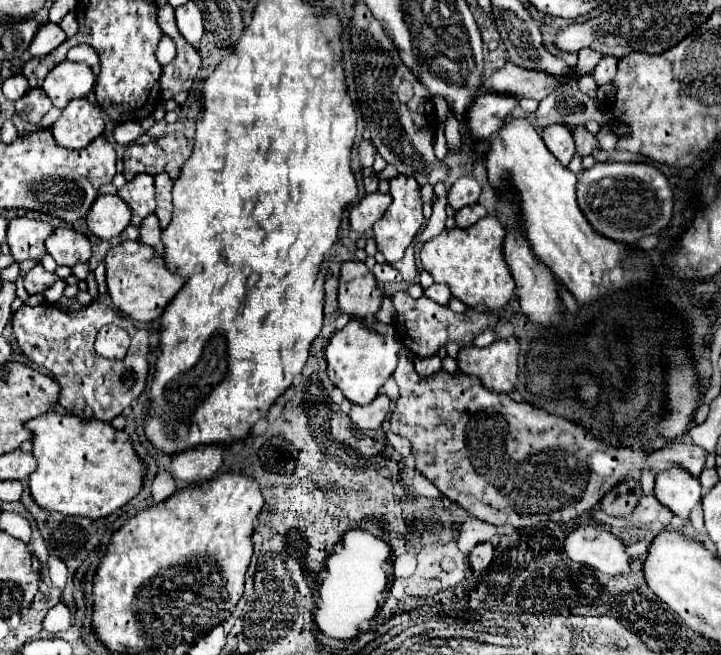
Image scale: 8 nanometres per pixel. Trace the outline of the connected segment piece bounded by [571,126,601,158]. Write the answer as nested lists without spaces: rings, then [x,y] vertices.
[[[571,126],[573,132],[575,132],[575,144],[577,144],[577,154],[583,158],[583,156],[591,156],[593,152],[601,150],[599,148],[599,142],[597,138],[585,128],[585,126]]]

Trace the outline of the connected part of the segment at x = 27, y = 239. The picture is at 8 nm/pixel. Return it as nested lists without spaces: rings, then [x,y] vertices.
[[[15,218],[9,222],[7,244],[11,248],[11,256],[17,262],[23,260],[41,260],[45,250],[45,240],[53,234],[53,226],[43,220],[33,218]]]

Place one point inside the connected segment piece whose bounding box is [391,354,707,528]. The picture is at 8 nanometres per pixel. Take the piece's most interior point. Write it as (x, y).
(521, 466)

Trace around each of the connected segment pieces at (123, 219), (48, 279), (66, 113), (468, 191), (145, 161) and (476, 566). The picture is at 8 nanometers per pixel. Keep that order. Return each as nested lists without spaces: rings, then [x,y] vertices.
[[[117,194],[97,196],[87,214],[89,230],[101,240],[119,236],[129,226],[129,220],[131,220],[129,206],[125,206],[125,202],[121,202]]]
[[[37,264],[25,276],[25,290],[29,294],[39,294],[39,292],[45,292],[47,288],[51,288],[57,280],[59,280],[59,276],[55,272],[47,272],[41,264]]]
[[[87,98],[73,100],[65,106],[59,120],[51,126],[53,136],[59,146],[77,150],[85,148],[93,142],[93,138],[101,136],[105,130],[103,112],[97,104]]]
[[[459,178],[447,194],[447,202],[453,210],[461,210],[463,206],[475,204],[481,194],[481,186],[475,178]]]
[[[181,134],[163,136],[145,144],[133,144],[123,154],[123,162],[125,162],[123,176],[131,180],[141,172],[147,172],[151,176],[159,172],[167,172],[175,180],[189,156],[191,156],[191,148],[187,146]]]
[[[479,542],[473,550],[471,550],[471,554],[469,554],[469,566],[473,568],[473,572],[475,574],[479,574],[479,572],[483,572],[487,566],[489,566],[489,562],[493,560],[493,546],[489,544],[489,542]]]

